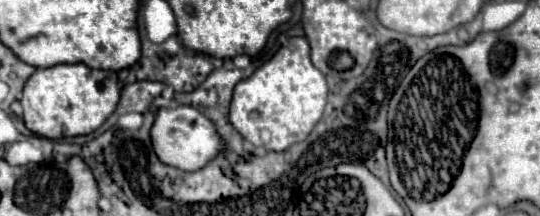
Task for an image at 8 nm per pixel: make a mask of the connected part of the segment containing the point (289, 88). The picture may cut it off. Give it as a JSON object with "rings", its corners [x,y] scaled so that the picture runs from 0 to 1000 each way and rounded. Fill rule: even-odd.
{"rings":[[[546,171],[535,218],[520,218],[465,356],[439,384],[424,495],[424,560],[431,560],[431,588],[450,625],[450,644],[472,681],[528,699],[543,662],[565,653],[572,606],[594,551],[602,477],[602,347],[576,301],[569,181]]]}

